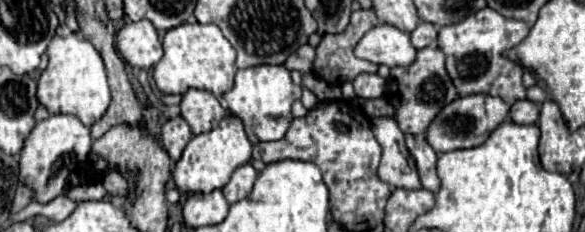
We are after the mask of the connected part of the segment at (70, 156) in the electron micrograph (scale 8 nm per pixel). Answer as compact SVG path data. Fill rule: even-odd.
M57 114L37 122L23 144L21 160L19 160L19 182L23 182L33 192L31 200L39 204L47 204L53 198L61 196L65 192L69 174L83 168L83 164L87 164L91 144L93 140L89 128L83 126L75 116Z

